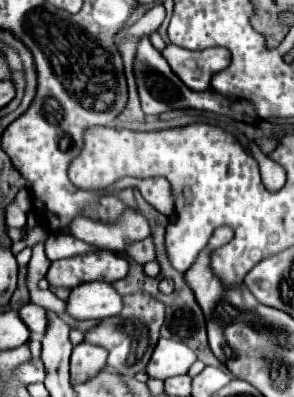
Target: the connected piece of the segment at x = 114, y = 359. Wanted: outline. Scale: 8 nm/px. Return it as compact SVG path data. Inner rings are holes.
M147 293L125 295L123 303L125 303L123 313L111 319L103 319L93 331L85 333L85 341L103 345L109 351L107 365L129 379L129 377L135 377L139 371L143 371L147 367L147 361L153 355L153 349L159 341L159 329L165 319L165 305L161 301L155 301Z

